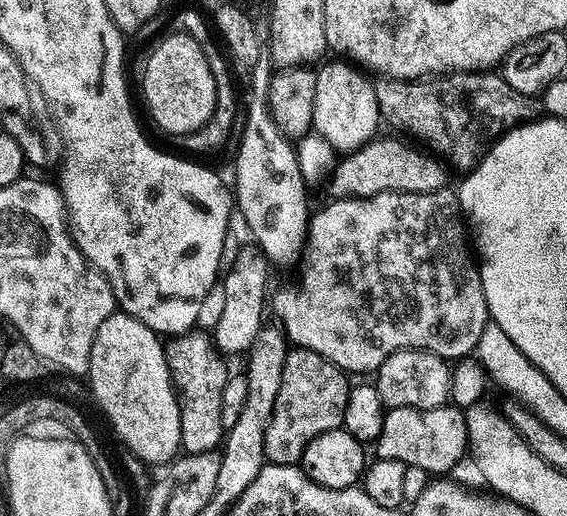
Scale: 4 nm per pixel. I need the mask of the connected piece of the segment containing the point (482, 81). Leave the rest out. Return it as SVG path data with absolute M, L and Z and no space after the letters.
M494 70L451 72L417 80L378 78L373 83L381 119L407 132L402 133L407 137L415 136L410 137L415 141L427 140L431 144L429 147L451 169L473 168L482 159L488 145L503 132L539 119L544 112L538 96L512 90L506 79Z

